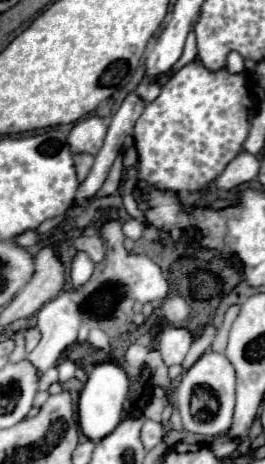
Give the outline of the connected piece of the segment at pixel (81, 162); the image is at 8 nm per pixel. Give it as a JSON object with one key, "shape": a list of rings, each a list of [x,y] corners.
{"shape":[[[73,154],[73,160],[75,160],[75,168],[77,168],[77,176],[79,176],[79,182],[85,180],[87,172],[91,170],[95,158],[91,154]]]}

